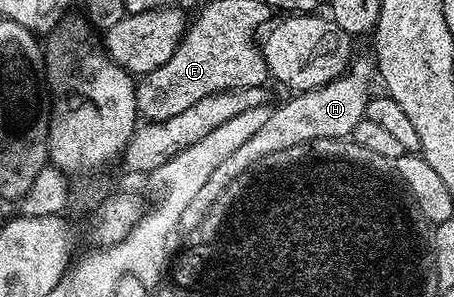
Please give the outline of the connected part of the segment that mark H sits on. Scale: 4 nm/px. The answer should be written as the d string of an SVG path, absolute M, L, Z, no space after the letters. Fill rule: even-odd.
M354 57L349 64L349 69L335 80L323 84L314 90L303 90L289 96L282 106L273 106L270 109L267 120L254 134L240 146L236 152L231 152L211 172L211 177L207 179L207 184L199 188L199 192L187 204L187 209L183 211L181 226L196 228L205 218L205 213L219 200L219 196L243 172L247 172L259 160L271 156L275 152L283 152L283 148L295 148L295 144L305 145L306 142L324 143L326 140L345 140L350 137L355 128L365 118L365 109L371 97L369 85L375 82L375 62L372 57Z

